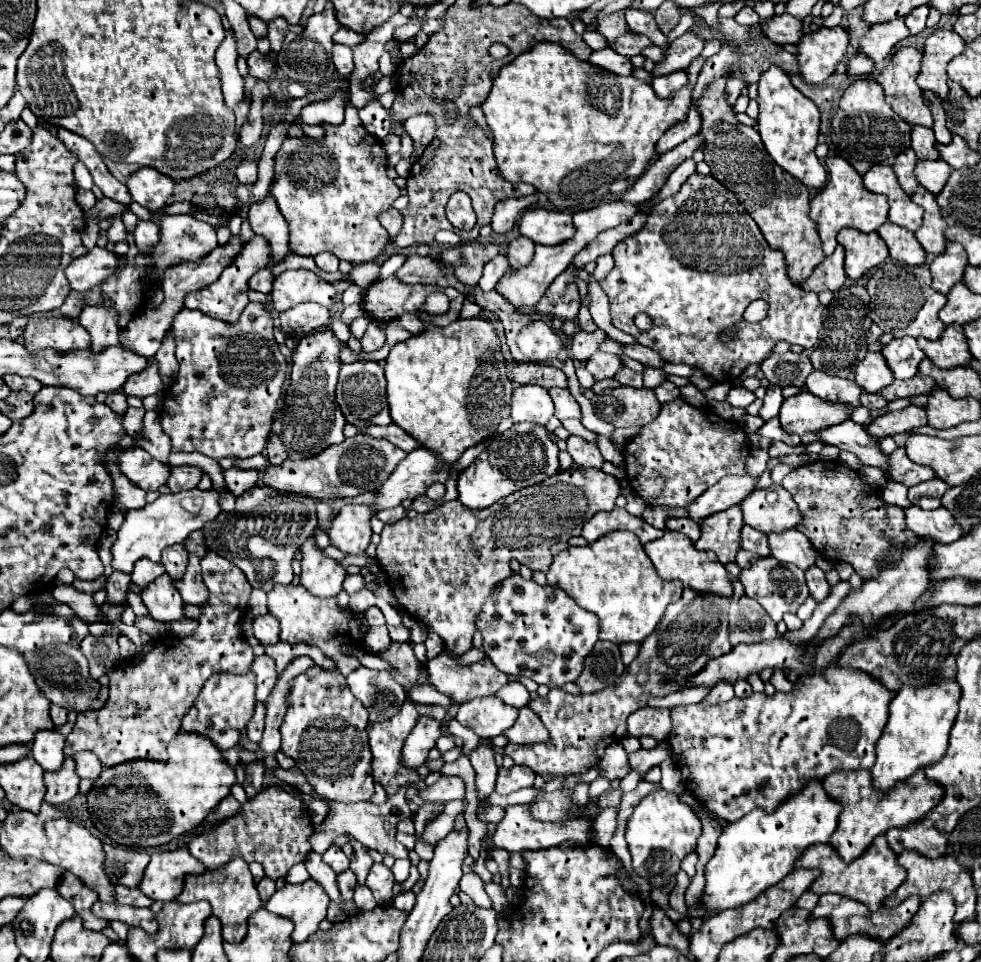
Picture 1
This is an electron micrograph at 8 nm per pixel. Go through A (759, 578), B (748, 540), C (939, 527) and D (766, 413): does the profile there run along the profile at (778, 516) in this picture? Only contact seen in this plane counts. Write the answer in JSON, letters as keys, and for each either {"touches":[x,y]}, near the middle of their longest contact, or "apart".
{"A":"apart","B":{"touches":[755,529]},"C":"apart","D":"apart"}

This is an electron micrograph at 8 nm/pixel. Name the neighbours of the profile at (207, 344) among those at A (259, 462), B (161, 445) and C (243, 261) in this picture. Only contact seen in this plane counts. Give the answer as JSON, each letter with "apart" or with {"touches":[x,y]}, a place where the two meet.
{"A":{"touches":[249,457]},"B":{"touches":[164,431]},"C":{"touches":[215,318]}}

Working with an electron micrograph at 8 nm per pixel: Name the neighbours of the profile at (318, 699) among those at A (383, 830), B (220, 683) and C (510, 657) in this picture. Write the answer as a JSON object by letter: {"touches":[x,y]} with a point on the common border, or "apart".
{"A":{"touches":[347,803]},"B":"apart","C":"apart"}

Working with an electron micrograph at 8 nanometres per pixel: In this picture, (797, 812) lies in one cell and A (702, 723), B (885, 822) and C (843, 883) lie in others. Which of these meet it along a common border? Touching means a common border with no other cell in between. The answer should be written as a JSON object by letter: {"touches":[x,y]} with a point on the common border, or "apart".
{"A":{"touches":[776,807]},"B":{"touches":[839,803]},"C":{"touches":[808,847]}}

